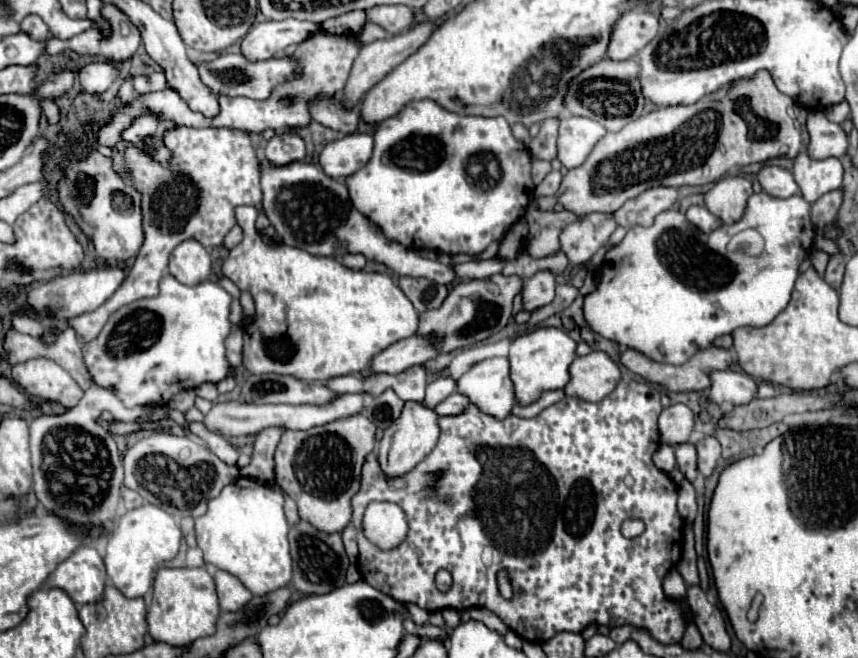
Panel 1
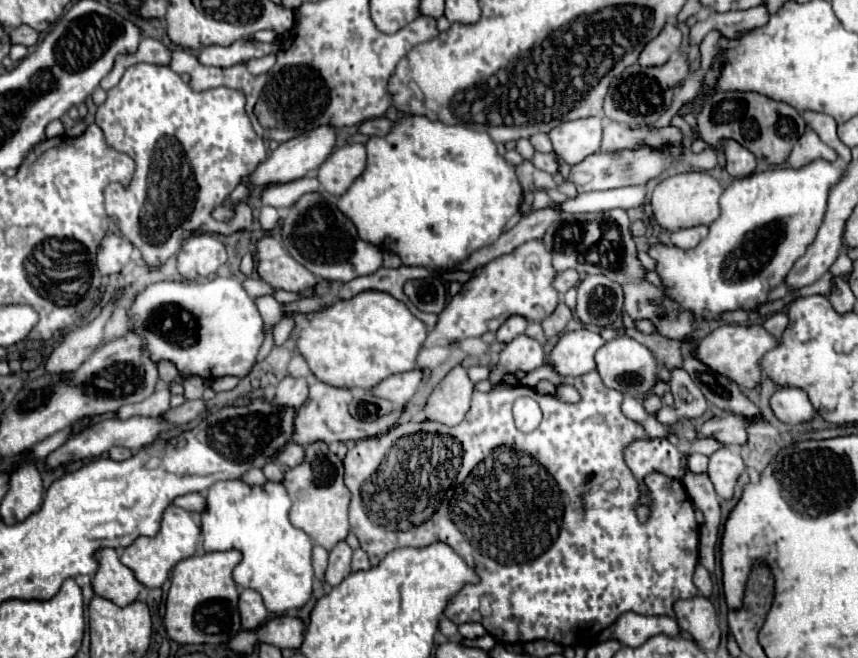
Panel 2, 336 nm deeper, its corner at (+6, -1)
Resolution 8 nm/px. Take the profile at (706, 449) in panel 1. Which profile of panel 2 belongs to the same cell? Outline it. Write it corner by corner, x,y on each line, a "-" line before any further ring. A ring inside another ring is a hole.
725,446
711,454
707,472
709,472
709,478
711,478
719,498
731,500
737,480
745,472
745,462
737,452
733,452
731,448

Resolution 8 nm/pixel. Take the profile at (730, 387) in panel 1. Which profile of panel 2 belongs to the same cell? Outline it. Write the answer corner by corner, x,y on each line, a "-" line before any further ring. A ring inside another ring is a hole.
781,388
771,398
771,408
775,416
789,426
811,422
815,408
809,402
809,396
801,388

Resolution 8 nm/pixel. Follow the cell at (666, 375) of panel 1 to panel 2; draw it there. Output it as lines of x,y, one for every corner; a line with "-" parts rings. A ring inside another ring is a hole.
723,324
707,338
699,340
695,356
707,366
711,366
715,372
737,382
739,386
755,388
761,382
759,360
765,352
773,350
777,344
779,344
779,338
769,334
761,324

